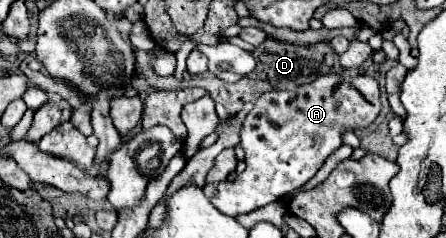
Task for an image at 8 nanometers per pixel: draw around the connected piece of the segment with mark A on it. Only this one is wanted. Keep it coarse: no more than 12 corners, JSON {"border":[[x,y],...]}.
{"border":[[366,75],[264,93],[246,169],[204,193],[224,215],[296,193],[380,113]]}

